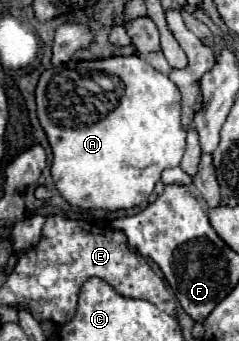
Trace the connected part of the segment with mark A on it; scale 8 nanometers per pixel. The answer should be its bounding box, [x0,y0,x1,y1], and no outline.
[36,55,188,211]

